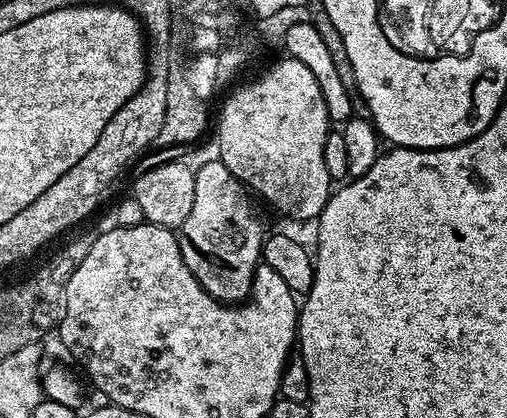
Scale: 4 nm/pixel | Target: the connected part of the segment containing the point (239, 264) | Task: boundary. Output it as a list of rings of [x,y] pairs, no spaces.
[[[212,158],[198,165],[195,177],[197,198],[193,198],[193,210],[189,210],[189,218],[185,218],[177,232],[185,266],[189,266],[199,285],[213,299],[225,304],[240,303],[251,294],[255,269],[261,263],[265,239],[263,220],[251,205],[248,189],[222,160]]]

